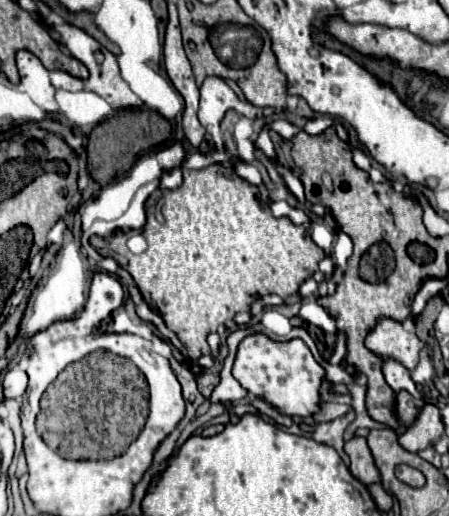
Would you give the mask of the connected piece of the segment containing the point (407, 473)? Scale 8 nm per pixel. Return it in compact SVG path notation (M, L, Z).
M398 467L398 469L396 469L396 477L398 477L400 481L412 485L412 487L422 487L422 485L426 483L424 475L420 475L414 467Z

